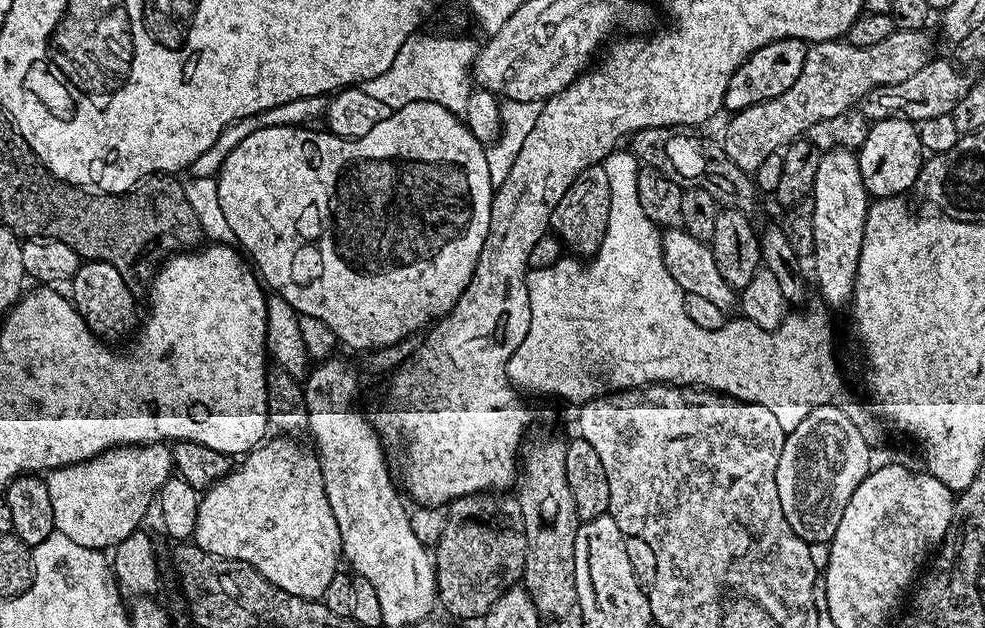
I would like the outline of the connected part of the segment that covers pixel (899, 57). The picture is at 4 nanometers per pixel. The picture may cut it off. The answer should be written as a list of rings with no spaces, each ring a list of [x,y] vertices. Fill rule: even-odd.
[[[894,30],[890,38],[875,46],[854,46],[843,39],[813,43],[806,54],[802,74],[798,74],[786,94],[778,94],[778,98],[750,106],[731,117],[722,135],[726,154],[744,172],[754,174],[765,158],[803,137],[814,122],[847,112],[859,105],[870,90],[906,82],[910,74],[922,70],[933,55],[932,40],[926,33],[924,30]]]

